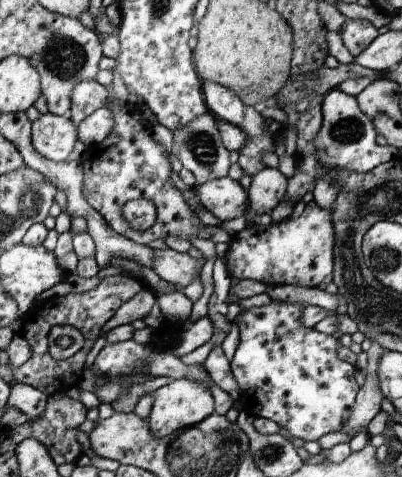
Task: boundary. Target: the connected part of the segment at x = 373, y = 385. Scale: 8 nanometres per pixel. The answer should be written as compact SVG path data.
M376 345L375 348L370 348L367 352L368 367L366 367L364 387L359 389L352 414L345 422L343 429L340 429L342 433L347 433L350 437L354 437L360 431L366 431L372 419L382 412L381 405L384 397L381 393L377 370L385 351L386 349Z

